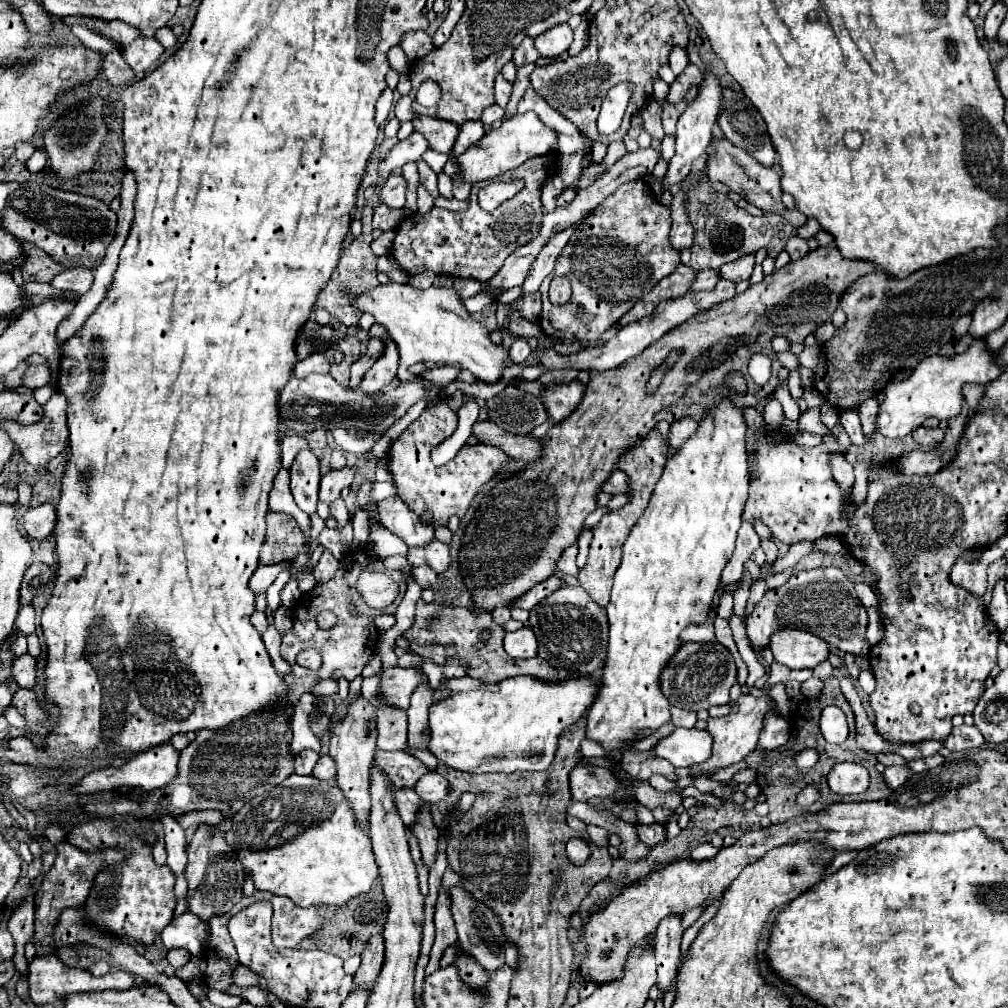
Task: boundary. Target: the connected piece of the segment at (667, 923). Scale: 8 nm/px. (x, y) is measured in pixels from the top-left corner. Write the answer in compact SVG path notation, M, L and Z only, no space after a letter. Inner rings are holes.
M669 914L659 922L655 934L655 956L657 956L657 988L669 990L677 976L677 960L681 954L681 914Z

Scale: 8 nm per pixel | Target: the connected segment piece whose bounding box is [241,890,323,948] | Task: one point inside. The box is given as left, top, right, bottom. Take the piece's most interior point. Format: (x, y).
(290, 923)

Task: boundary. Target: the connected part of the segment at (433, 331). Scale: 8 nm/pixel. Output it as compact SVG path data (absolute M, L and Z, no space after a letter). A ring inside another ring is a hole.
M385 282L371 292L355 294L351 306L361 314L371 314L377 324L387 328L387 334L399 348L401 364L411 366L415 362L433 362L443 366L459 366L473 372L479 382L499 382L505 368L511 366L511 354L503 344L495 344L489 336L491 330L477 322L465 308L463 298L455 288L429 286L419 290L409 282Z

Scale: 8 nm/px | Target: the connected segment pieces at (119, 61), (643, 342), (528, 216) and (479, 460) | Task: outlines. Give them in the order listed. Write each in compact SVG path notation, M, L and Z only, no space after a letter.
M97 32L97 34L103 36L103 38L107 38L113 44L113 50L103 54L103 74L107 76L107 80L111 84L115 84L115 86L127 86L127 84L131 84L135 80L135 74L129 68L129 64L125 62L123 48L117 42L113 42L109 36L105 36L101 32Z
M721 278L721 280L717 282L715 290L711 290L711 292L705 292L705 290L701 290L701 292L697 292L697 294L695 294L695 292L693 292L693 294L687 292L685 296L659 302L659 306L655 308L653 314L649 314L649 316L645 316L645 318L641 318L641 320L637 320L637 322L631 322L631 324L623 326L623 328L619 330L619 334L617 334L615 338L611 338L609 342L605 342L601 348L585 348L585 350L581 350L579 354L571 354L571 356L559 356L559 354L555 354L553 350L549 350L549 352L545 352L545 354L541 356L539 362L541 362L545 368L549 368L549 370L553 370L553 368L577 368L577 370L591 370L591 368L595 368L595 370L609 370L609 368L615 368L615 366L623 364L625 360L641 354L647 346L651 346L653 342L657 342L657 338L661 338L667 330L671 330L673 326L679 326L681 322L689 320L693 314L697 314L697 312L701 312L701 310L707 310L707 308L711 308L711 306L715 306L715 304L719 304L719 302L725 302L725 300L733 298L733 296L735 296L735 286L737 286L735 282Z
M537 156L529 162L523 162L517 170L509 172L509 178L519 178L525 182L523 190L513 198L505 200L497 210L485 212L477 202L477 192L481 184L473 186L469 208L467 212L451 212L445 208L433 208L427 214L411 214L407 216L399 228L393 242L393 258L397 264L407 270L409 274L419 274L425 270L433 270L435 274L459 276L459 278L477 278L477 280L491 280L499 268L503 266L505 258L517 248L531 242L543 222L543 206L539 204L543 184L555 176L557 172L557 158Z
M439 400L437 404L433 404L431 408L425 408L425 412L415 420L411 422L403 434L399 438L395 438L391 442L391 448L387 452L387 466L389 466L389 472L393 476L393 482L397 486L397 494L401 496L401 500L405 500L405 504L415 512L415 514L425 514L425 512L431 512L433 514L433 526L447 526L449 518L451 516L459 516L463 518L465 512L469 510L473 498L477 496L477 492L481 490L481 482L491 482L491 476L497 476L499 474L499 468L507 464L507 454L497 450L497 448L491 448L491 446L469 446L465 444L457 456L447 464L447 466L433 466L431 464L431 444L439 444L441 440L445 440L447 436L451 436L457 428L457 412L455 410L449 410L449 404L447 400Z

